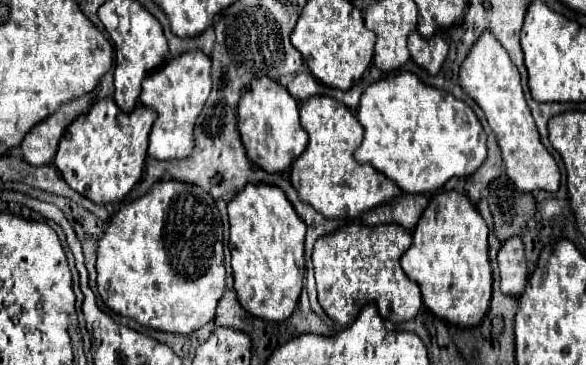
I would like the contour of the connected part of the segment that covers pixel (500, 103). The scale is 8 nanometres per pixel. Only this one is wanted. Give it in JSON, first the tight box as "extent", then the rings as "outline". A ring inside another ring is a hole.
{"extent":[460,31,560,191],"outline":[[[488,31],[482,33],[480,39],[470,49],[470,53],[466,55],[460,67],[460,85],[484,111],[496,135],[496,141],[500,145],[506,175],[516,185],[516,189],[518,191],[536,191],[536,189],[558,191],[560,169],[554,157],[548,153],[548,149],[540,141],[530,107],[526,105],[526,99],[522,93],[520,73],[492,33]]]}

